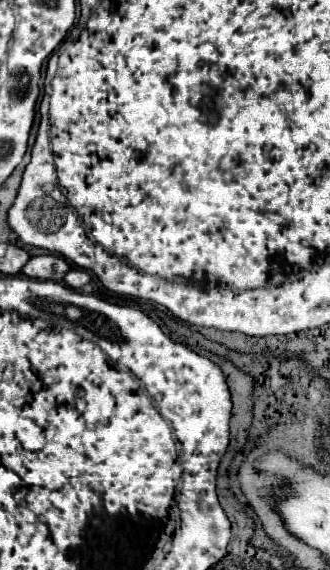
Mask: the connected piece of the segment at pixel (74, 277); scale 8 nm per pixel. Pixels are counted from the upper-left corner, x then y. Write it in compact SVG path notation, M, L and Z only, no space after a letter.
M71 268L67 274L65 274L65 284L69 286L69 288L73 288L73 290L79 290L81 286L85 286L85 284L89 284L89 280L91 280L91 276L87 274L87 272L83 272L83 270L77 270L77 268Z

